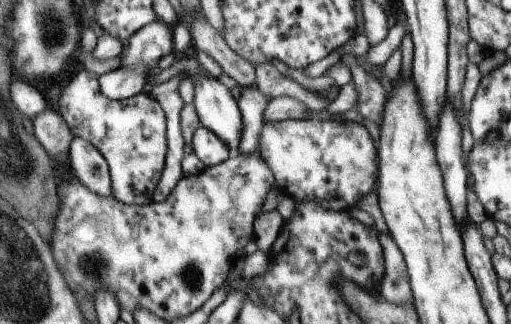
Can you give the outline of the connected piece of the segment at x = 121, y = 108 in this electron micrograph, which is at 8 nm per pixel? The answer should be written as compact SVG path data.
M80 70L68 80L66 86L60 87L58 96L58 115L68 130L71 130L72 137L82 138L85 142L92 144L104 160L106 160L111 183L112 197L118 202L128 205L136 205L136 194L134 194L134 178L140 180L140 192L152 192L158 183L166 155L165 144L165 120L164 114L153 97L148 96L144 91L130 96L125 100L108 100L98 88L97 76Z

